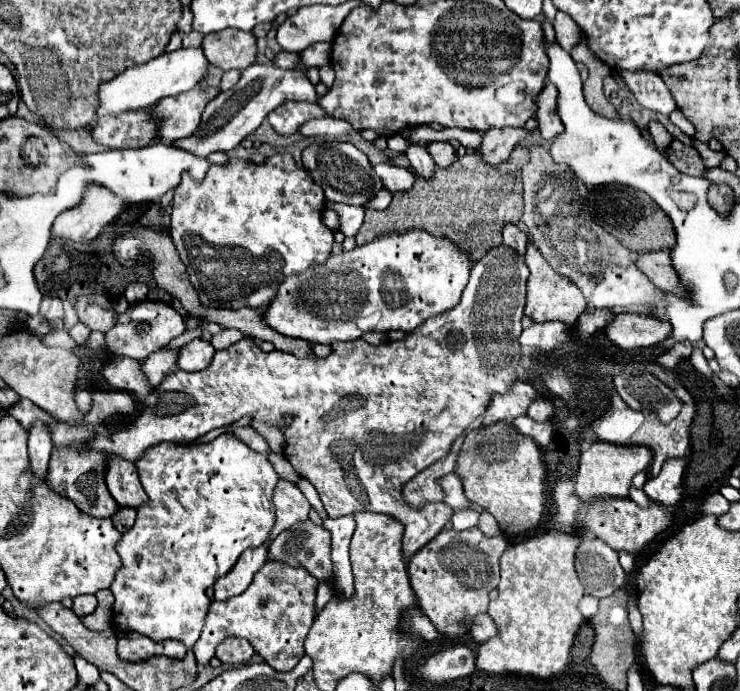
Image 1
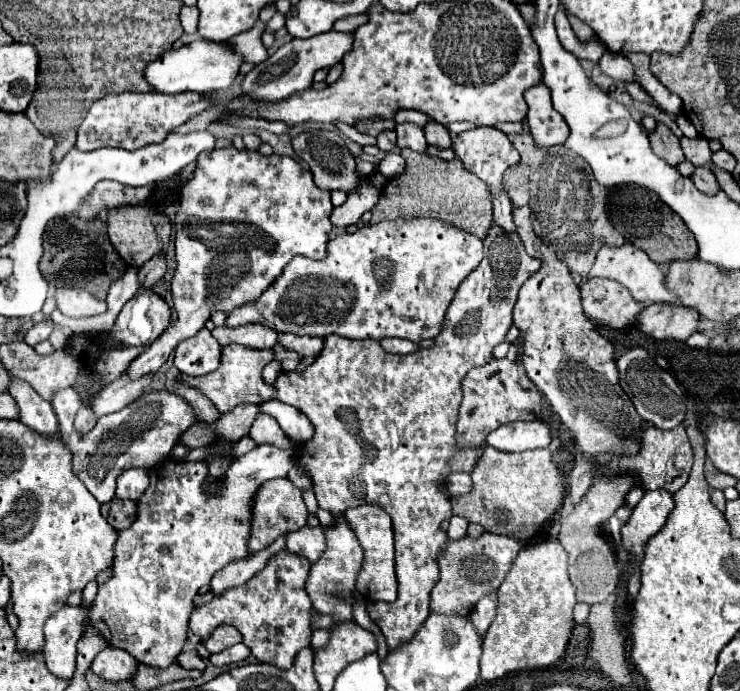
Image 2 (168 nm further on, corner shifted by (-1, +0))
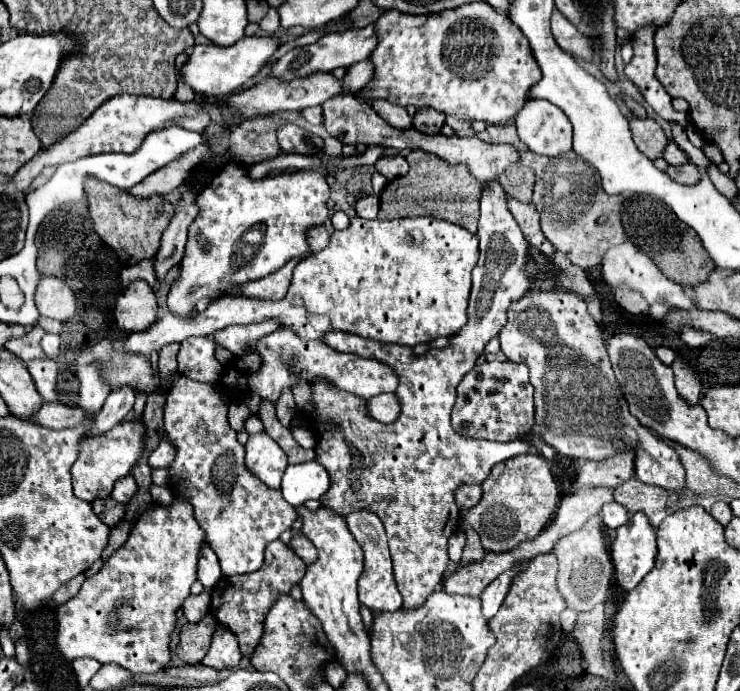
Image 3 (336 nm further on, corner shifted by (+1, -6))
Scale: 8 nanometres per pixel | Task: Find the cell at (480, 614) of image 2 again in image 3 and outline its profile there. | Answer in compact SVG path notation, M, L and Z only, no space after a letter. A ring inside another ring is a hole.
M520 566L512 568L512 570L506 570L504 574L500 574L482 594L480 594L480 600L482 600L482 614L486 620L490 620L502 606L506 594L508 594L508 588L512 584L512 578L518 574Z

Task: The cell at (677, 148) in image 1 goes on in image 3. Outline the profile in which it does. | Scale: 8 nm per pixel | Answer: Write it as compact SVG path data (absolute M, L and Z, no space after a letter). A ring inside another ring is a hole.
M634 118L630 120L630 130L632 130L632 136L634 136L634 142L636 146L650 158L650 160L656 160L656 158L662 158L662 152L664 152L664 146L668 144L668 138L666 134L662 132L662 128L652 120L652 118Z

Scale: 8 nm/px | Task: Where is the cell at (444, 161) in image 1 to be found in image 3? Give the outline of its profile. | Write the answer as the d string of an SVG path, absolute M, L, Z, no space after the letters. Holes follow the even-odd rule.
M422 108L414 116L414 128L424 134L440 134L444 126L444 118L446 116L442 112L436 112L432 108Z

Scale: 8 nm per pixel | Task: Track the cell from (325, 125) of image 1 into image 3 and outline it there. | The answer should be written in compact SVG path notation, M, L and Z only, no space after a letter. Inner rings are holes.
M202 111L197 116L192 118L180 118L176 120L176 125L182 126L182 128L188 128L188 130L196 130L196 132L203 132L204 128L210 124L209 114Z

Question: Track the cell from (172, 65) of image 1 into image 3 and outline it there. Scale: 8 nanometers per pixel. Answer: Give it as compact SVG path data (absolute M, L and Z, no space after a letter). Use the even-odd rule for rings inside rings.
M244 36L240 42L228 46L228 48L218 48L212 44L204 46L194 46L192 54L180 68L180 80L194 90L194 94L206 94L210 98L224 98L228 94L238 92L246 82L250 82L258 70L268 62L268 58L276 52L278 42L270 36Z

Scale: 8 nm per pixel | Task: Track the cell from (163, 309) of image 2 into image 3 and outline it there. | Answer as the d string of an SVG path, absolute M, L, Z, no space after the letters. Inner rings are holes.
M138 280L118 294L114 306L114 318L126 332L146 332L156 322L156 298L146 282Z

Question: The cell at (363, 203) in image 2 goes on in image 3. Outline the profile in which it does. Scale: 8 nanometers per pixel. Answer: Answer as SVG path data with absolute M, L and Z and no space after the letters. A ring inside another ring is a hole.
M388 154L388 156L380 158L380 162L376 162L374 168L387 179L394 179L404 176L408 172L408 162L400 154Z

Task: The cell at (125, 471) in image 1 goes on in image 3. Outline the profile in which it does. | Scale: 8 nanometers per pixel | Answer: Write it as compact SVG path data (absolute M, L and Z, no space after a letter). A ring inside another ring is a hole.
M126 476L126 478L122 478L120 482L116 482L114 484L114 490L112 490L112 498L116 500L116 502L122 502L122 504L126 504L128 500L132 500L132 496L138 492L138 484L136 484L136 480L132 478L132 476Z

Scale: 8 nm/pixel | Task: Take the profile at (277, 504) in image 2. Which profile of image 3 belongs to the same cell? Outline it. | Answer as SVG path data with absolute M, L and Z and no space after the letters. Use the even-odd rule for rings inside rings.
M178 374L176 380L170 384L164 406L164 432L178 450L176 460L168 468L172 476L168 488L178 496L190 500L190 504L194 506L194 518L206 532L206 542L216 552L222 566L222 574L236 576L258 570L264 562L266 546L274 542L284 530L290 530L298 514L292 506L288 506L288 502L284 502L280 490L272 490L260 484L260 480L246 470L244 446L236 440L236 432L228 424L228 400L222 384L196 382Z

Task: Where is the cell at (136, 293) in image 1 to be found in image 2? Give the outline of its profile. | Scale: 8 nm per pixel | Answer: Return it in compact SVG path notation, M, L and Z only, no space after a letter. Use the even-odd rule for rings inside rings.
M160 252L156 256L152 256L142 268L140 268L140 282L142 288L152 288L158 280L162 280L166 274L166 256Z

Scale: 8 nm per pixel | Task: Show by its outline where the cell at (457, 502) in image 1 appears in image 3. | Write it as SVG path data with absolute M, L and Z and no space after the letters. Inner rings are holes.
M468 484L460 486L460 488L454 492L454 498L456 498L456 504L458 504L460 510L472 508L472 506L480 500L480 496L482 496L480 486L468 486Z

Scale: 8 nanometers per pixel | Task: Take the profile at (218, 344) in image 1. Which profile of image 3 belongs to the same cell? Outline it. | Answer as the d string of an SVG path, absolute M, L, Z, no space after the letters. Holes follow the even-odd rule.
M266 320L266 322L258 322L258 324L246 324L246 326L228 326L224 330L218 330L218 334L212 338L214 338L216 346L226 348L236 358L244 358L244 356L256 352L258 338L272 334L274 330L278 330L278 322Z

